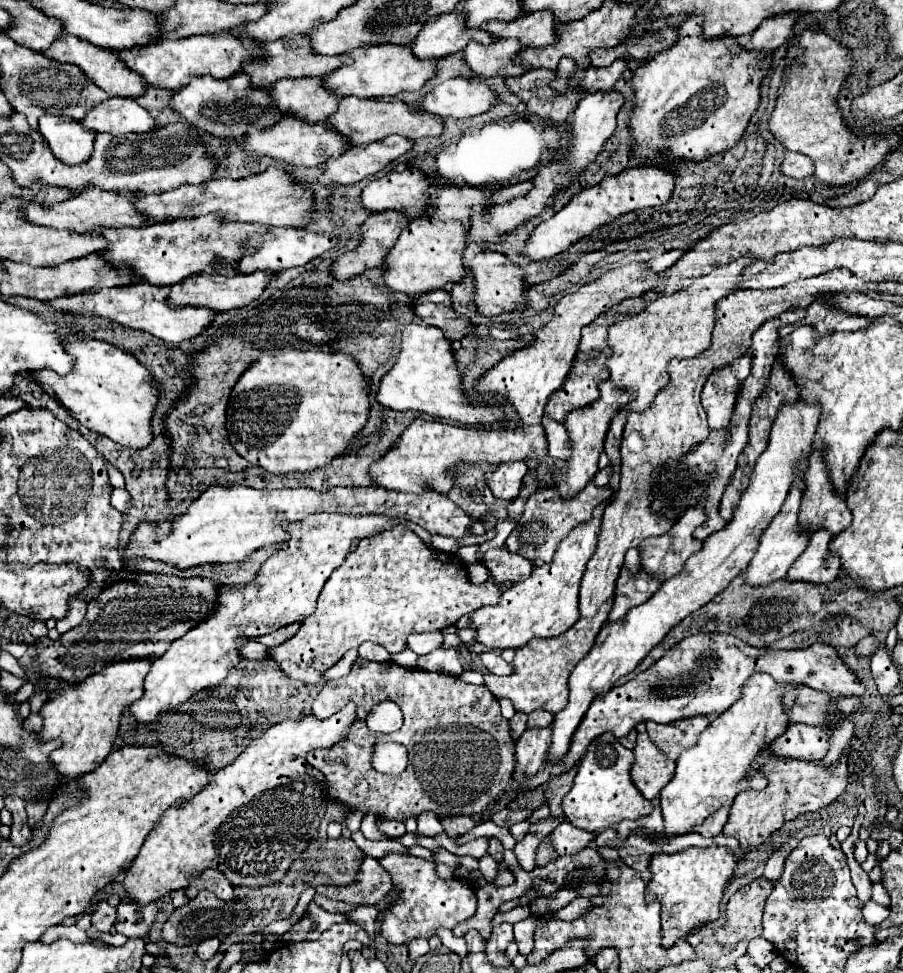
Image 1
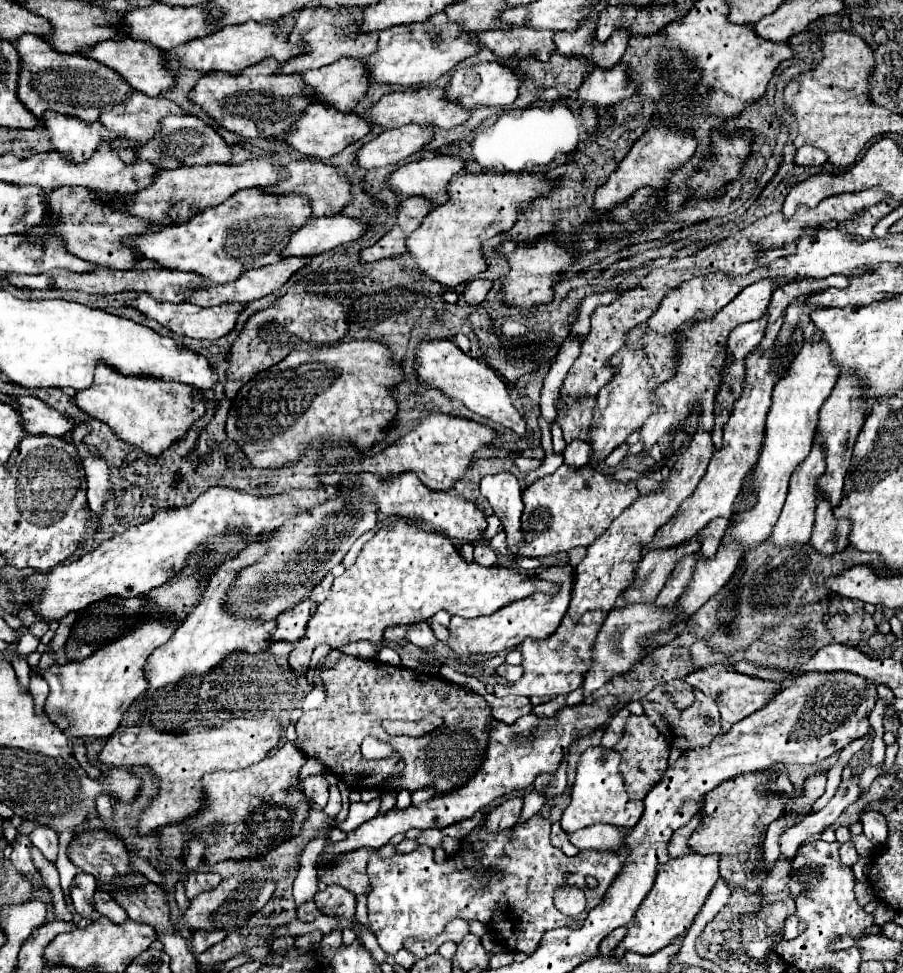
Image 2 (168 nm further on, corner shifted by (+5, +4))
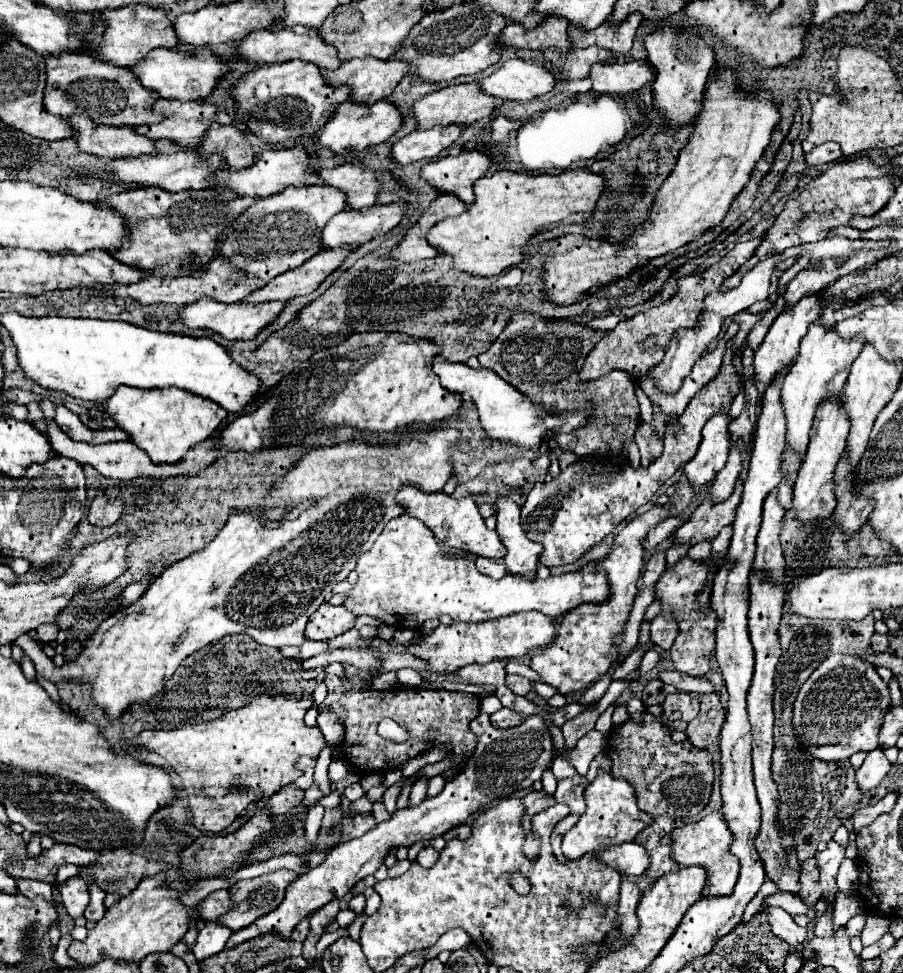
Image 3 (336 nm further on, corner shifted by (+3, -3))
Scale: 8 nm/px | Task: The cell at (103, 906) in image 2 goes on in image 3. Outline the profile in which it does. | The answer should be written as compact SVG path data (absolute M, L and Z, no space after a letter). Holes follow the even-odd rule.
M96 884L90 886L90 904L86 906L86 912L84 912L86 920L98 922L104 916L104 912L106 912L106 908L104 908L104 896L106 896L106 892L100 890Z

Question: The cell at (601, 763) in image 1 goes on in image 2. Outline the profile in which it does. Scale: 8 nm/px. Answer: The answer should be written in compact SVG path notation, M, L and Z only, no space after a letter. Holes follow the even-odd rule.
M600 745L588 749L580 755L580 763L576 769L576 781L572 785L572 801L566 807L562 821L560 821L560 825L566 833L574 833L574 831L590 827L594 823L610 823L610 825L632 829L640 821L644 803L628 797L628 793L624 789L622 773L618 771L618 765L620 765L620 755L616 751L604 749Z

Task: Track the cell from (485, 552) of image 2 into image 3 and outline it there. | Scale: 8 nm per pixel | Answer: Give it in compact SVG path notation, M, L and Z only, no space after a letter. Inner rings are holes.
M482 556L476 558L476 568L478 568L482 574L486 574L486 576L490 576L490 578L496 578L496 580L506 574L506 566L504 566L504 564L494 562L494 560L488 560L488 558L482 558Z

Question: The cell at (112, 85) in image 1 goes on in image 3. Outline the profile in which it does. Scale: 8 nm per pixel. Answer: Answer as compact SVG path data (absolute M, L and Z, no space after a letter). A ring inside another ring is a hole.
M156 48L148 52L148 56L130 68L132 74L144 84L148 90L156 92L160 98L176 98L176 100L202 100L216 86L218 78L224 74L224 64L220 58L212 56L208 50L202 50L198 56L184 50L168 50Z

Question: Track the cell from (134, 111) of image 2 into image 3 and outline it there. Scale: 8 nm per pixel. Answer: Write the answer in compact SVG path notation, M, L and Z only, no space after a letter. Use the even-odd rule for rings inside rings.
M158 98L156 104L154 104L154 110L156 114L162 116L160 122L156 124L144 124L144 126L138 126L138 134L142 136L148 136L150 140L172 140L180 146L196 146L204 132L208 130L208 126L212 122L220 122L220 124L232 124L232 118L224 112L222 106L212 106L212 104L206 104L206 102L182 102L182 100L162 100Z

